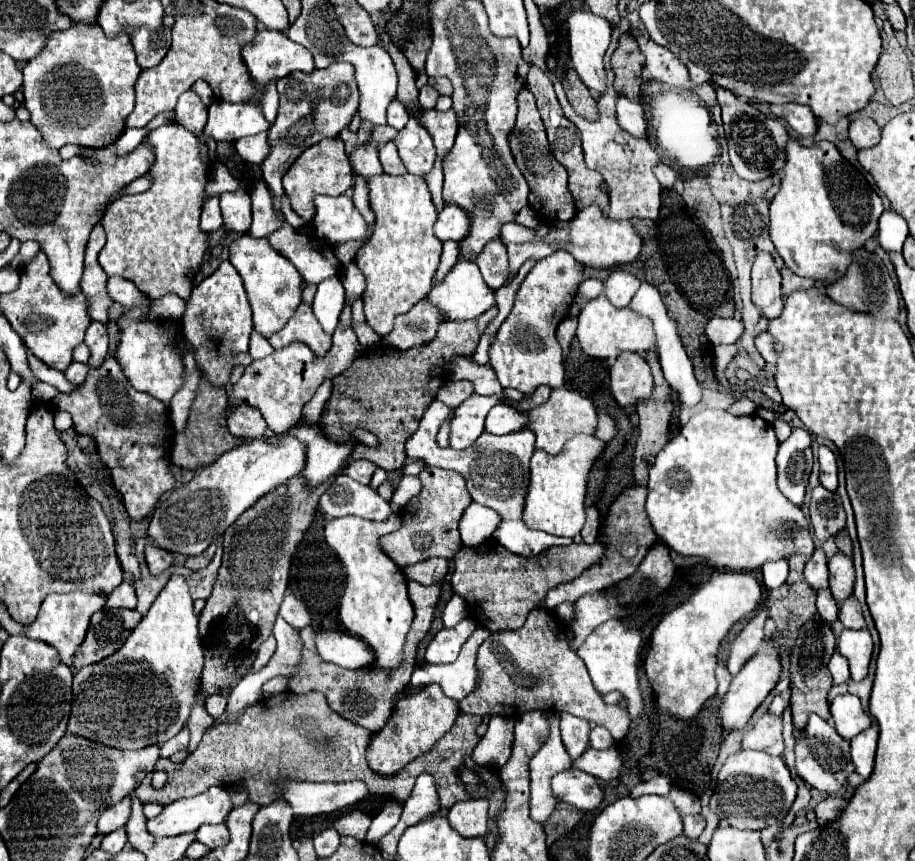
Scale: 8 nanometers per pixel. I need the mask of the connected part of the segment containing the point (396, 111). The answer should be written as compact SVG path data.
M392 101L390 103L390 107L388 107L388 125L392 125L394 129L400 129L400 127L404 127L406 123L408 123L408 111L406 111L406 107L400 103L400 101Z

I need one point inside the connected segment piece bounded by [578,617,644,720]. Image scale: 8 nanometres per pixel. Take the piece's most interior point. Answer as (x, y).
(611, 652)

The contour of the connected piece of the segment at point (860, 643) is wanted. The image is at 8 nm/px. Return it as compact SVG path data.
M842 629L838 637L838 651L848 659L852 679L854 681L864 679L868 673L872 651L874 651L874 643L868 629L860 629L860 631Z

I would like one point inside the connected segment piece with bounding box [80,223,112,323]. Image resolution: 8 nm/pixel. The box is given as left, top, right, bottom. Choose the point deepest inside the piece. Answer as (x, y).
(93, 283)

